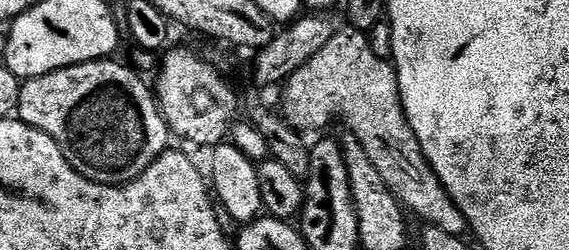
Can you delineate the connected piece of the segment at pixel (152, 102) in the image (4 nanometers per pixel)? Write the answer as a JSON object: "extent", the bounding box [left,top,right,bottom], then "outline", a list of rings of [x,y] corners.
{"extent":[16,58,171,187],"outline":[[[116,58],[96,59],[90,63],[76,63],[73,67],[64,67],[58,71],[47,73],[43,77],[35,77],[34,79],[26,79],[22,82],[21,92],[19,93],[19,101],[17,102],[16,118],[21,122],[31,125],[35,129],[39,129],[43,133],[47,133],[47,137],[51,137],[61,146],[61,152],[67,157],[67,161],[75,168],[83,177],[87,177],[96,183],[106,183],[109,187],[120,187],[123,183],[130,183],[133,179],[140,177],[143,172],[156,161],[163,152],[170,150],[171,132],[169,125],[161,115],[158,102],[154,92],[144,83],[142,76],[138,74],[132,66],[124,67],[121,63],[116,63]]]}

